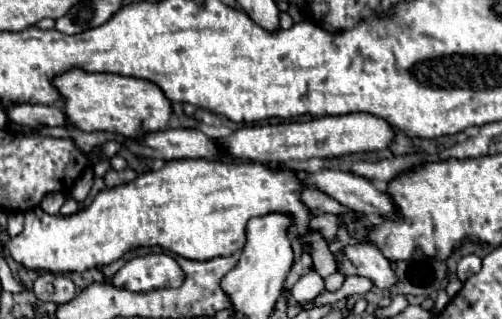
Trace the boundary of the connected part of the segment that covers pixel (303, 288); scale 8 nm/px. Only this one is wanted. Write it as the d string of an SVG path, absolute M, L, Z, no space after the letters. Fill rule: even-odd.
M309 272L305 274L293 288L291 288L291 298L295 302L309 302L313 298L317 298L321 292L325 290L323 286L323 278L317 272Z

